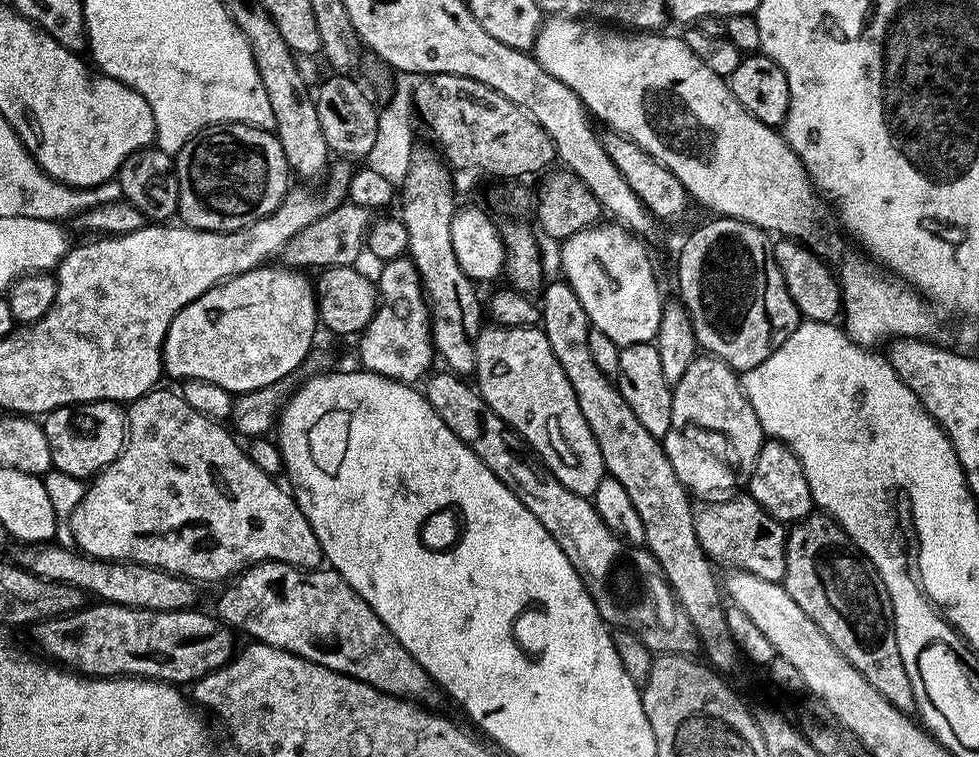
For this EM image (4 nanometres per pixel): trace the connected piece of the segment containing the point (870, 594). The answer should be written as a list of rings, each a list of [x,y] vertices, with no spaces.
[[[809,514],[791,525],[784,542],[784,558],[784,589],[790,598],[794,598],[794,602],[798,602],[798,606],[802,606],[806,618],[810,618],[810,622],[814,622],[814,626],[826,634],[828,641],[859,670],[862,678],[866,678],[874,690],[878,690],[878,694],[882,694],[882,698],[889,700],[898,711],[911,713],[915,709],[916,699],[898,650],[892,603],[876,567],[857,550],[851,538],[827,514]]]

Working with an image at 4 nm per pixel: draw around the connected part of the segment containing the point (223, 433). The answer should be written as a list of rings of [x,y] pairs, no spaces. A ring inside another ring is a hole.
[[[160,391],[147,392],[142,399],[131,401],[127,405],[124,450],[111,466],[96,473],[94,479],[84,489],[84,500],[72,515],[72,538],[75,547],[86,556],[95,556],[97,560],[145,564],[151,568],[160,568],[163,572],[174,572],[181,576],[187,576],[189,580],[197,582],[224,580],[227,576],[232,575],[232,577],[235,577],[255,565],[263,564],[265,560],[277,560],[283,564],[292,564],[295,568],[305,570],[319,569],[324,560],[324,551],[320,548],[320,543],[310,526],[310,522],[304,517],[300,507],[296,505],[295,499],[289,493],[287,496],[276,485],[277,481],[273,477],[268,476],[262,470],[258,470],[258,466],[254,466],[251,455],[245,449],[243,452],[236,445],[237,437],[228,428],[229,433],[217,421],[209,420],[207,416],[203,416],[198,410],[194,410],[194,406],[190,406],[184,401],[183,395],[176,393],[175,396],[172,392]]]

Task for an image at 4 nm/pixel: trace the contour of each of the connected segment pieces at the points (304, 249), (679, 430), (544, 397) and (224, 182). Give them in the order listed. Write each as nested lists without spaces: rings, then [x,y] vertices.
[[[341,202],[335,205],[290,240],[282,253],[283,263],[292,270],[323,270],[355,265],[360,251],[363,253],[366,248],[366,237],[370,227],[368,216],[369,209],[357,204]]]
[[[700,354],[672,389],[672,428],[663,436],[662,443],[664,453],[670,458],[670,466],[674,466],[674,474],[689,493],[693,497],[716,498],[736,490],[731,488],[736,488],[739,484],[740,487],[747,485],[752,479],[756,459],[760,447],[766,443],[766,437],[758,422],[758,414],[754,414],[744,395],[737,373],[715,356]]]
[[[536,326],[489,327],[481,327],[476,339],[474,384],[480,396],[490,406],[490,410],[494,410],[494,414],[503,418],[505,424],[522,437],[524,443],[531,447],[552,476],[558,478],[562,486],[566,486],[566,490],[579,496],[595,497],[598,482],[602,482],[602,478],[606,475],[604,459],[586,418],[582,418],[578,398],[558,358],[554,358],[550,350],[550,342],[544,337],[543,331]]]
[[[225,124],[215,130],[205,131],[197,140],[184,144],[180,148],[180,157],[175,157],[176,177],[180,191],[178,216],[187,227],[207,232],[236,232],[247,228],[256,220],[270,216],[290,191],[288,176],[290,169],[280,140],[271,131],[250,124]]]

